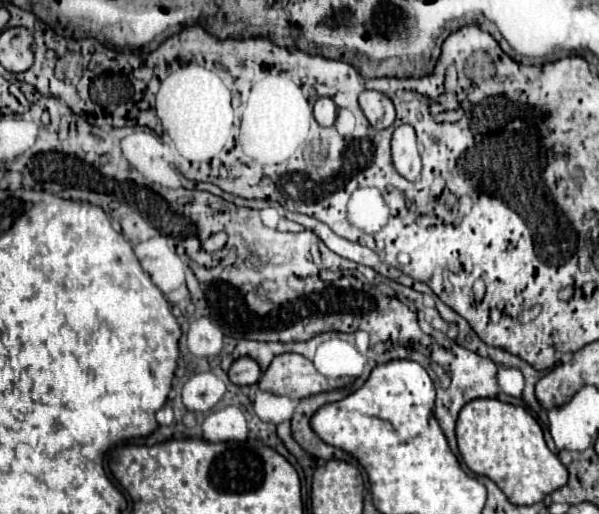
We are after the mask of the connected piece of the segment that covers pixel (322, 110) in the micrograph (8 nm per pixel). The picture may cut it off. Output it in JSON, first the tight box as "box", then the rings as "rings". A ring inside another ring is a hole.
{"box":[314,97,338,127],"rings":[[[320,97],[314,105],[314,117],[322,127],[330,127],[334,125],[336,117],[338,117],[338,107],[330,97]]]}

